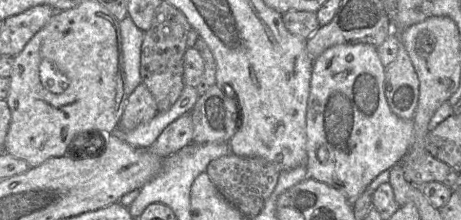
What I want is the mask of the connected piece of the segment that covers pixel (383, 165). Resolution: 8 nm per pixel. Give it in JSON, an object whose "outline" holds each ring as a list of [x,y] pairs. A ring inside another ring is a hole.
{"outline":[[[367,43],[332,46],[313,62],[306,112],[306,172],[309,178],[341,191],[349,201],[358,198],[380,173],[400,163],[412,146],[414,122],[399,118],[389,108],[384,91],[385,70],[377,47]],[[319,148],[327,151],[325,161],[318,158]]]}

